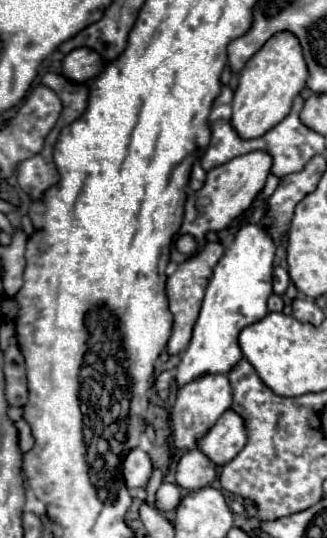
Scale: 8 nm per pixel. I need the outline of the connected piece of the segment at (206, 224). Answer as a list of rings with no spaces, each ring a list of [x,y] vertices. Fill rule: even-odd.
[[[261,152],[243,154],[241,158],[233,158],[233,162],[227,162],[225,166],[209,170],[203,188],[187,194],[185,216],[179,234],[193,234],[197,238],[197,244],[203,248],[207,244],[205,240],[207,232],[219,232],[227,228],[235,216],[239,216],[243,210],[251,206],[257,192],[265,186],[267,176],[269,176],[269,158],[265,158],[265,154]]]

